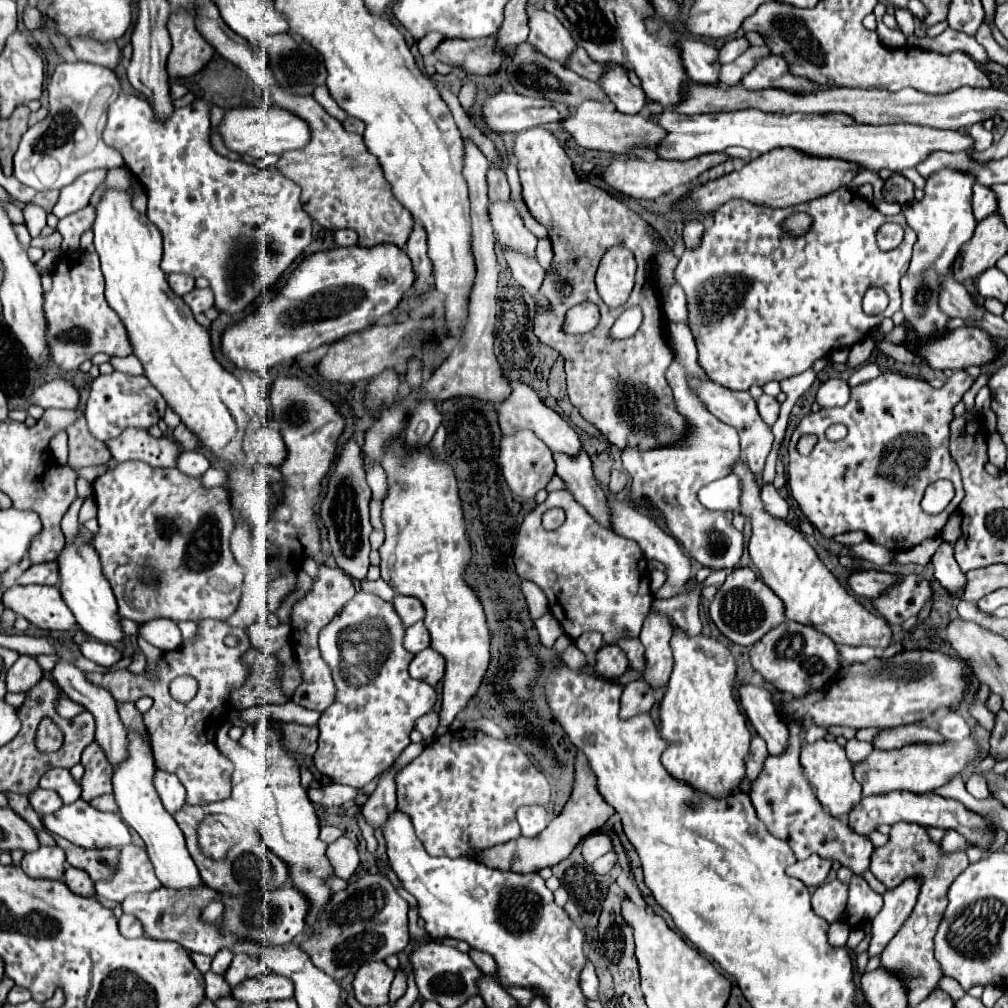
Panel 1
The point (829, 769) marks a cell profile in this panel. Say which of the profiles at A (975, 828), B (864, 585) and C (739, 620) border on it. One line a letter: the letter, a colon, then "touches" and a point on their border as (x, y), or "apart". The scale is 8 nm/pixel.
A: touches (854, 807)
B: apart
C: apart

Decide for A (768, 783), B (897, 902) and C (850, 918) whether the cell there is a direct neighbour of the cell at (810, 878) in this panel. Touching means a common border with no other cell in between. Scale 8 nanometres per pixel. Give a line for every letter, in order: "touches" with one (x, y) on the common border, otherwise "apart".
A: touches (818, 855)
B: apart
C: apart

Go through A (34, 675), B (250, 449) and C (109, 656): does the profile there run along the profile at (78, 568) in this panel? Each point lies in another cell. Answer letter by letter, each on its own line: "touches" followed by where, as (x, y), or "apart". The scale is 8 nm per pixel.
A: apart
B: apart
C: touches (102, 641)

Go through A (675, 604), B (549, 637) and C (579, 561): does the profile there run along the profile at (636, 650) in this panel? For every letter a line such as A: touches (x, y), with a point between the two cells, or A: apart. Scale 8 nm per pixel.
A: apart
B: apart
C: touches (627, 634)

